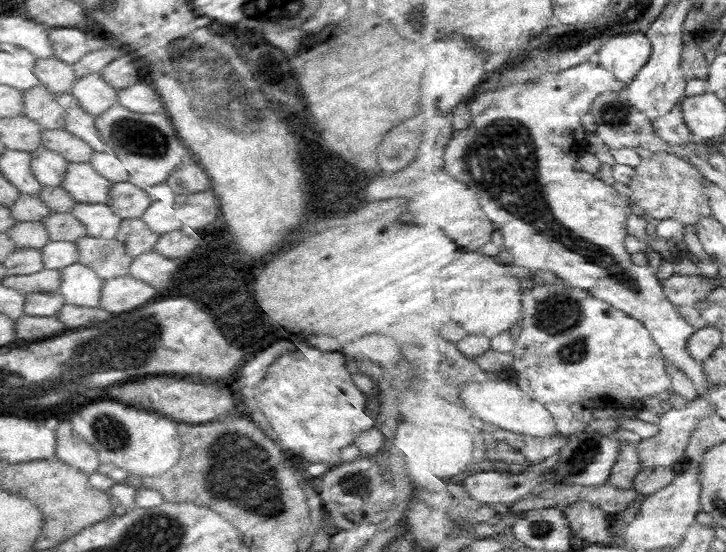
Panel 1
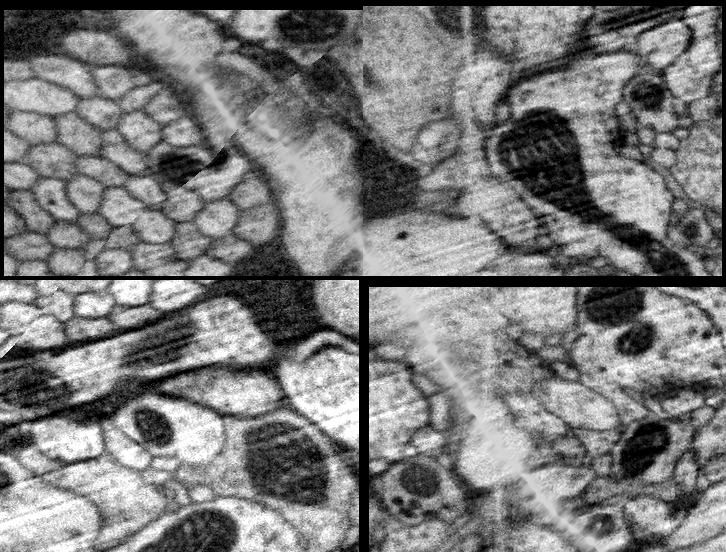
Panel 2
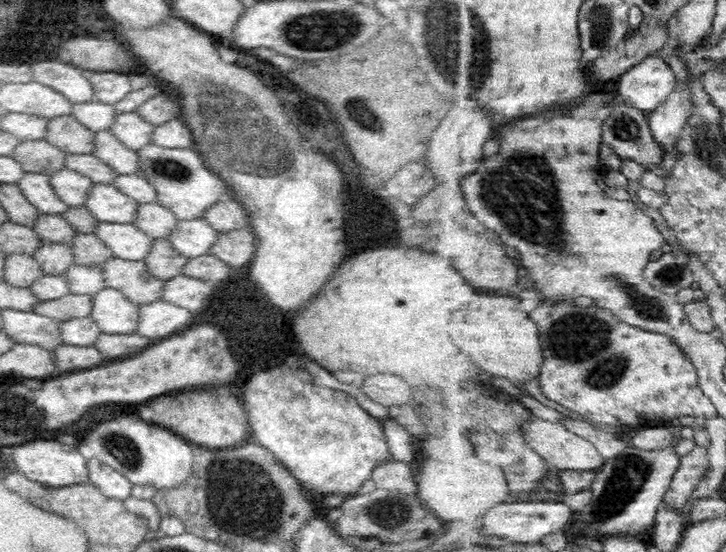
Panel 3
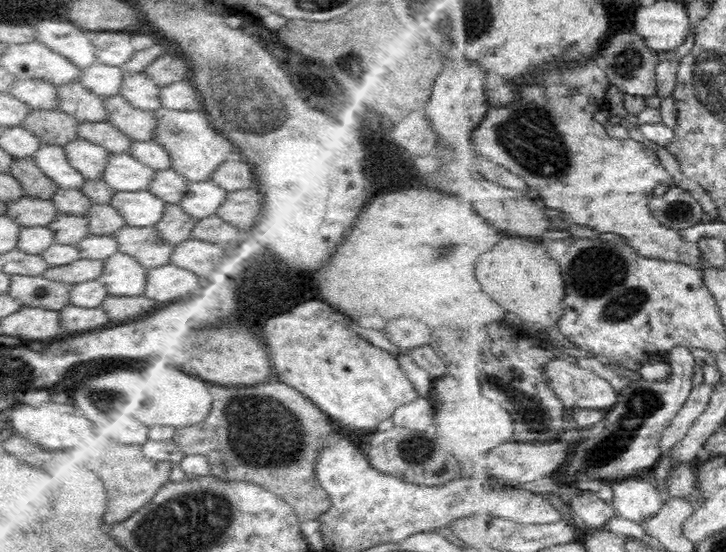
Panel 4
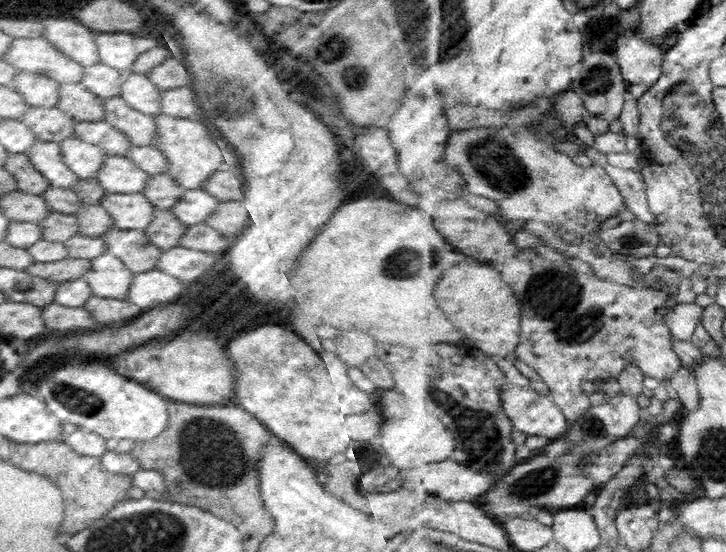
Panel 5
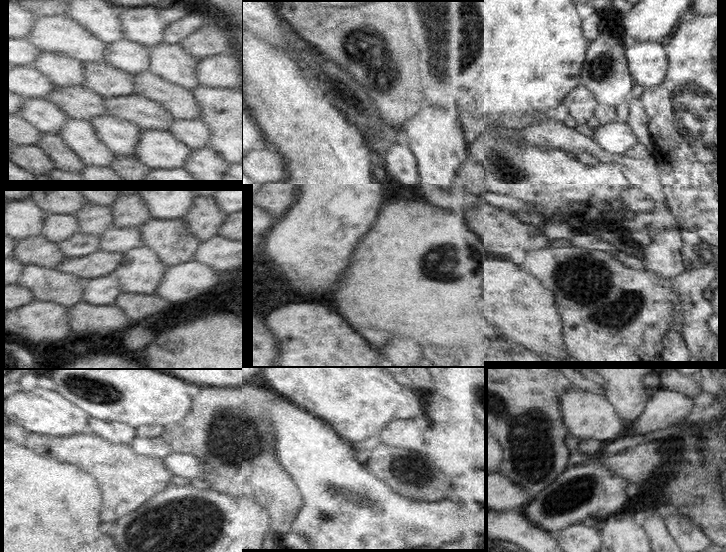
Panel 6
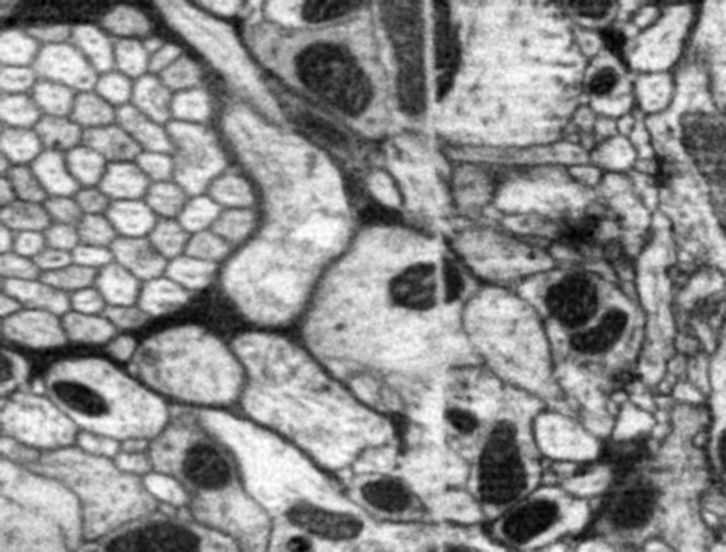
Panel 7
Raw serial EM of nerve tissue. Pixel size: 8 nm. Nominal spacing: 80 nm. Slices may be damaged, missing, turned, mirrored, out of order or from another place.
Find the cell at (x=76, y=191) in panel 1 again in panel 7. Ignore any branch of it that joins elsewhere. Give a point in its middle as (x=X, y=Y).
(x=119, y=180)

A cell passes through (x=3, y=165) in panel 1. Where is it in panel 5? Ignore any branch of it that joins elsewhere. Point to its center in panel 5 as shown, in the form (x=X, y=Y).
(x=44, y=157)

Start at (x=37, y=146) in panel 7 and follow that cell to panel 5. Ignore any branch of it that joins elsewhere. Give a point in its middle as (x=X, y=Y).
(x=13, y=135)

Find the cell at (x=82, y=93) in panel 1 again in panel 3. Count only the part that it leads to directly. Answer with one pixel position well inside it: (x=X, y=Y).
(x=133, y=132)

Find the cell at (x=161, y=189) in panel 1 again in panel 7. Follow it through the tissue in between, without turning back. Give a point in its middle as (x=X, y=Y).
(x=197, y=213)

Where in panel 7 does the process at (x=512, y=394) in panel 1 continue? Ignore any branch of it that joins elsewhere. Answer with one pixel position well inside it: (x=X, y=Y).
(x=558, y=437)

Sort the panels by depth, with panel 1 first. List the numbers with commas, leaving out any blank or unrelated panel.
1, 2, 3, 4, 5, 6, 7

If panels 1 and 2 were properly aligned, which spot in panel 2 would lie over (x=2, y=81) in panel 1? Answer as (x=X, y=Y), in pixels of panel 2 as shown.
(x=25, y=107)

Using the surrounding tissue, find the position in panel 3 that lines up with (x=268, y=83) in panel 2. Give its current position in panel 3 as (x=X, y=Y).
(x=260, y=92)

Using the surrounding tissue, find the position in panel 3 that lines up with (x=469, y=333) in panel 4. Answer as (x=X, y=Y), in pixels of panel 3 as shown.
(x=448, y=396)

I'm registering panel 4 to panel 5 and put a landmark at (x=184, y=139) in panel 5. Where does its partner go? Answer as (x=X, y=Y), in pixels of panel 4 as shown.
(x=195, y=133)

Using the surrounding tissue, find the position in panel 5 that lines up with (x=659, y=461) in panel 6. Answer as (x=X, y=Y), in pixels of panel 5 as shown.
(x=612, y=465)

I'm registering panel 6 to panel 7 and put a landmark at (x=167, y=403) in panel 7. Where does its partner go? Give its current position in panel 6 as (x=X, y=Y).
(x=187, y=386)

